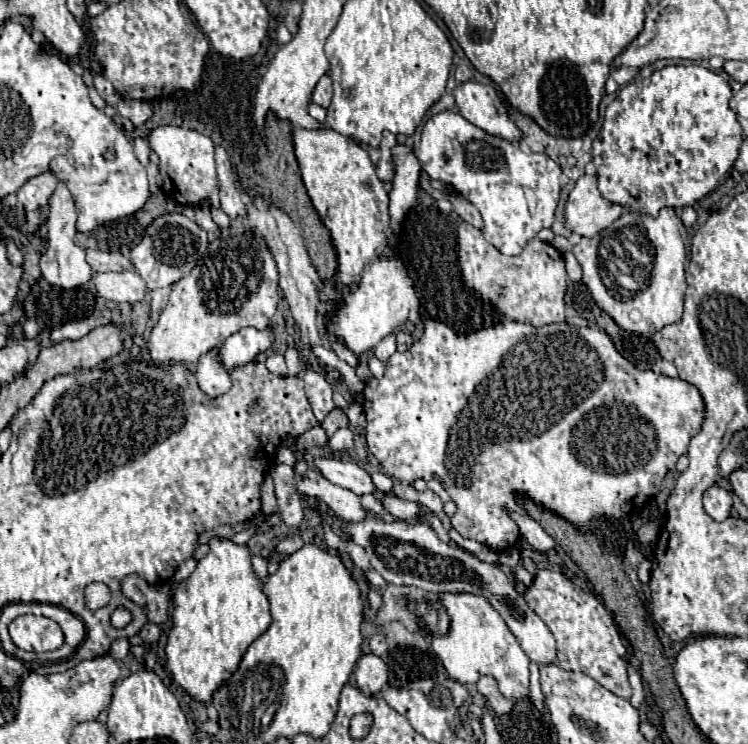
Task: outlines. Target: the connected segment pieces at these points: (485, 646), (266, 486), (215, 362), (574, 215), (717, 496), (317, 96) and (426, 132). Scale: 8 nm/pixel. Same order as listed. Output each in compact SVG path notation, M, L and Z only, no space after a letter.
M440 592L434 598L440 606L446 608L450 618L450 628L444 636L430 634L432 650L442 660L450 678L460 684L476 684L480 676L490 674L496 678L498 688L508 698L524 698L528 696L528 656L520 648L516 636L510 632L502 616L492 608L492 604L484 596L474 594L452 594Z
M266 476L262 484L262 512L272 514L276 512L276 496L274 496L274 482L270 476Z
M216 348L206 352L198 360L196 378L198 378L198 384L200 384L202 392L206 392L210 396L220 396L220 394L226 394L230 390L230 374L222 366Z
M584 174L566 202L566 224L580 236L596 236L622 214L620 204L612 204L600 194L596 176Z
M718 484L710 486L704 492L704 510L718 522L726 520L730 516L732 510L732 494L724 488L720 488Z
M326 74L326 76L322 76L320 82L316 84L316 88L314 88L314 92L312 92L312 102L318 104L318 106L328 108L328 106L330 106L330 100L332 100L332 80L330 80L330 76Z
M444 110L428 118L428 122L424 124L422 140L416 150L416 156L422 164L422 170L426 170L432 180L450 184L458 194L462 194L480 210L484 218L484 238L490 244L494 244L502 254L508 256L520 254L526 242L534 238L542 228L552 228L554 212L560 200L560 186L558 186L560 166L546 154L534 154L534 152L524 154L516 142L508 142L498 136L492 136L482 128L470 124L458 112Z

